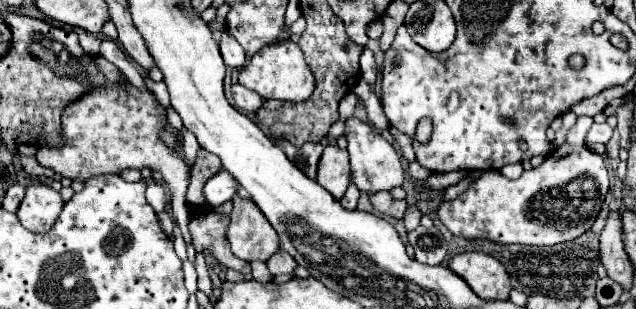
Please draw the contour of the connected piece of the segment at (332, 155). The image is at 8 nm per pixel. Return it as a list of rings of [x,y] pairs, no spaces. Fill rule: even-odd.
[[[327,146],[319,160],[317,182],[325,190],[329,190],[337,200],[341,200],[349,186],[349,180],[351,180],[351,170],[349,170],[347,150],[339,150],[337,146]]]

